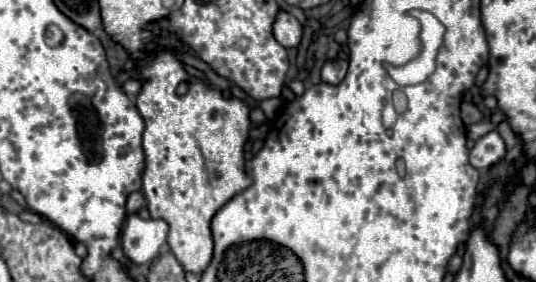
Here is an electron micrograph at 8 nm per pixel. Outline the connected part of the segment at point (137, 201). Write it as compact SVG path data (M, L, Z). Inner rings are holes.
M131 192L129 198L127 198L127 212L129 214L135 214L141 206L145 206L145 198L141 192Z

